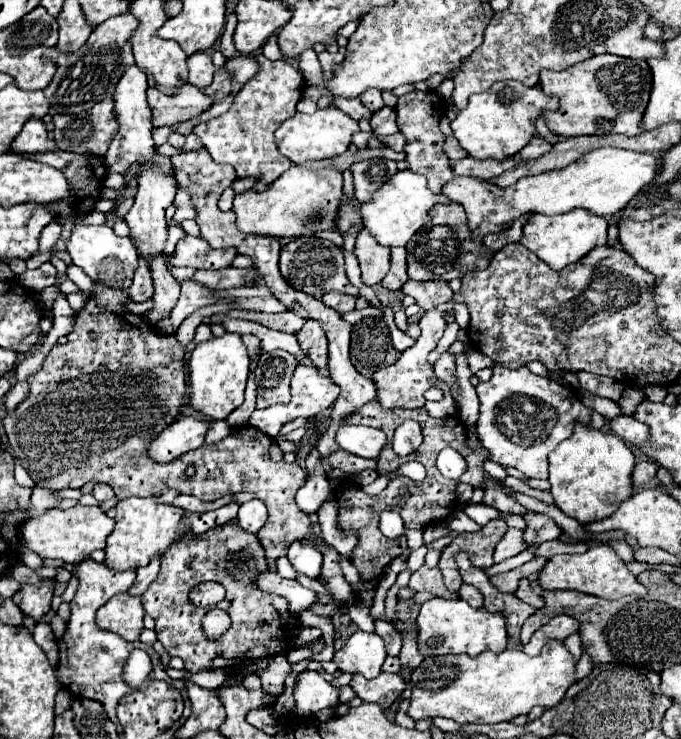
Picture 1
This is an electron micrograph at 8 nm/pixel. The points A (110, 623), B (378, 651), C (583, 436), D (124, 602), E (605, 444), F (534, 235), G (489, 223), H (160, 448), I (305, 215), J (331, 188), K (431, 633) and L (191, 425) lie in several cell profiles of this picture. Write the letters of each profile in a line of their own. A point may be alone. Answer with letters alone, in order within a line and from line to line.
A D
B
C E
F
G
H L
I J
K

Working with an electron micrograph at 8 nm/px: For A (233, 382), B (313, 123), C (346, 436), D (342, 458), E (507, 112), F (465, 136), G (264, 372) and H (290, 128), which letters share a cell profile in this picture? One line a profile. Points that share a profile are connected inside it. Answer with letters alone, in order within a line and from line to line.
A
B H
C
D
E F
G

